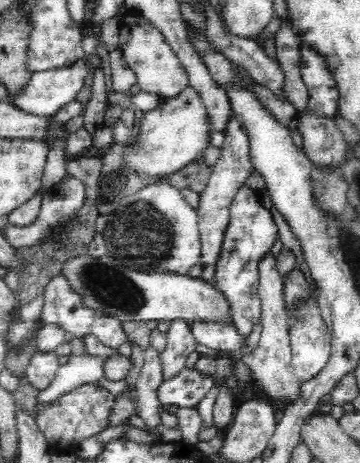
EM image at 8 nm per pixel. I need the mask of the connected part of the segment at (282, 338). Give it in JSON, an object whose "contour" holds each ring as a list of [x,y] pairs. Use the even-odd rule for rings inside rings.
{"contour":[[[270,249],[264,253],[258,265],[259,296],[261,299],[262,332],[258,346],[241,361],[250,367],[251,377],[261,389],[258,392],[274,400],[278,407],[291,407],[300,397],[301,381],[291,366],[291,341],[284,312],[284,280],[277,268],[277,256]]]}

